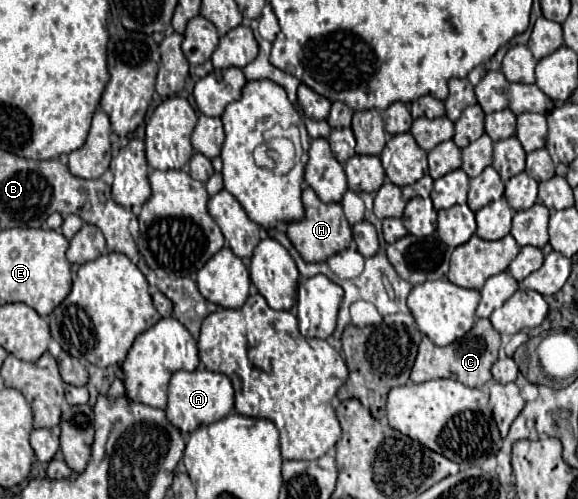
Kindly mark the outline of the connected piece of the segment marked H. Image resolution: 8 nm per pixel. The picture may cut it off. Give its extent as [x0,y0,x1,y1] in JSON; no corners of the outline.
[287,187,351,263]

